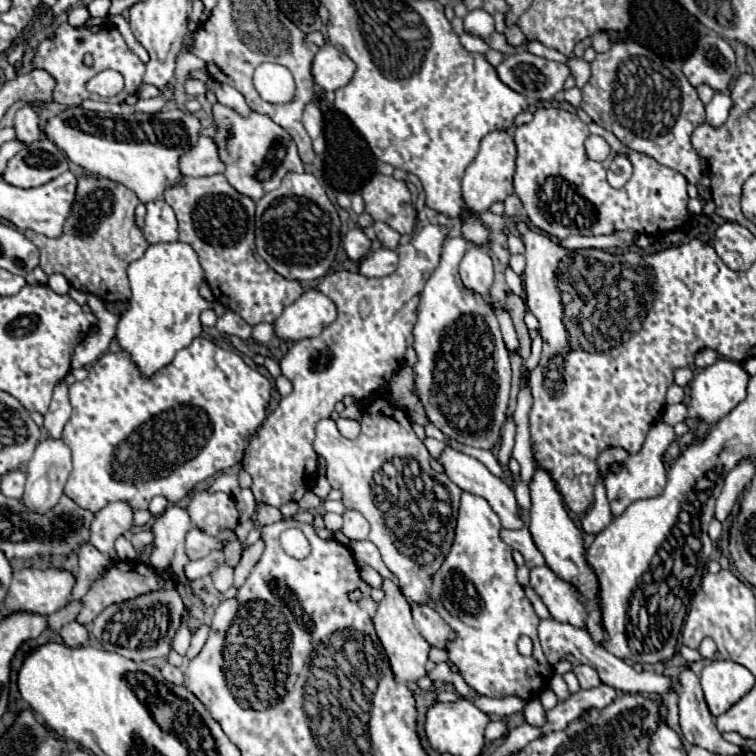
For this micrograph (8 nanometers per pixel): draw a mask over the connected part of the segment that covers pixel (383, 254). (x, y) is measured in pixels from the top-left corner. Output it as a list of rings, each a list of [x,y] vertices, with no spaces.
[[[380,247],[360,261],[360,273],[364,277],[384,277],[394,271],[396,263],[398,263],[398,255],[390,249]]]

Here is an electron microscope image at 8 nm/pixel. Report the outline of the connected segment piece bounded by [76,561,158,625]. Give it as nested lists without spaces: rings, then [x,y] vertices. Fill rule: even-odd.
[[[118,561],[106,571],[104,577],[94,581],[88,593],[82,597],[82,609],[76,621],[82,625],[88,625],[108,605],[134,599],[154,589],[158,589],[158,583],[150,567],[138,561]]]

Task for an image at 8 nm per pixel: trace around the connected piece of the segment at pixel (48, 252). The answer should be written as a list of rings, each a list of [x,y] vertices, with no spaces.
[[[80,177],[78,195],[62,237],[50,239],[30,229],[26,229],[24,235],[38,247],[40,267],[46,275],[62,273],[74,289],[94,293],[108,303],[126,301],[130,299],[126,269],[148,249],[142,229],[136,225],[134,211],[138,203],[134,191],[120,183],[98,177]]]

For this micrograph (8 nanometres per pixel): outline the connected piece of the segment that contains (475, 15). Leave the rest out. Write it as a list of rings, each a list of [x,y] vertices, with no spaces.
[[[484,9],[468,11],[468,15],[464,17],[464,31],[470,35],[488,39],[494,33],[494,19]]]

